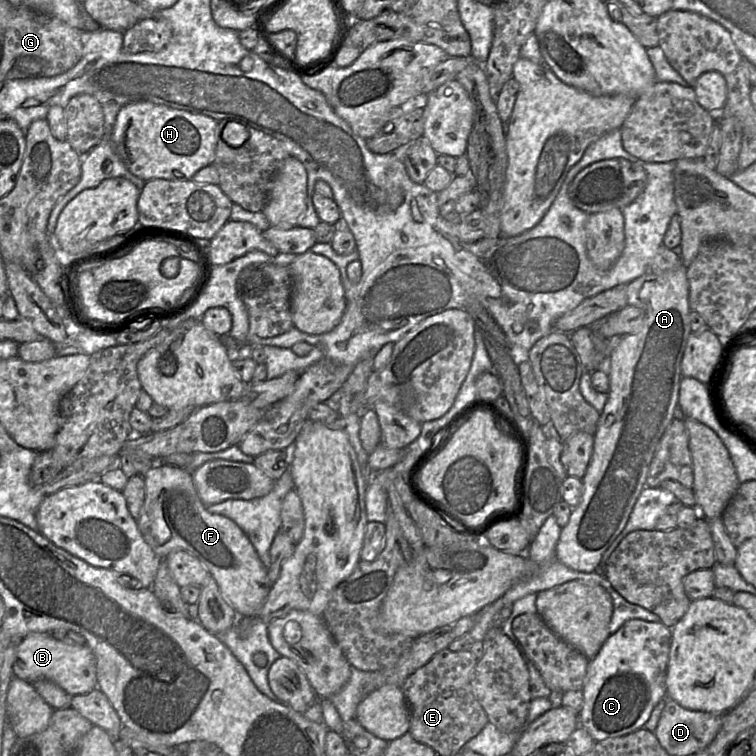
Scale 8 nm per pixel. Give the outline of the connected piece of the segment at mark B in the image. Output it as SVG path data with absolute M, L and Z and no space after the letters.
M30 633L18 641L12 667L13 676L34 683L39 679L50 680L71 696L86 694L97 688L96 659L92 650L85 645L69 645L52 637L51 633Z

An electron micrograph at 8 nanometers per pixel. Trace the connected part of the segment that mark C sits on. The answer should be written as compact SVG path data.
M630 619L610 634L598 654L590 659L582 688L579 726L584 727L595 742L644 728L654 707L666 698L671 629L662 622Z

